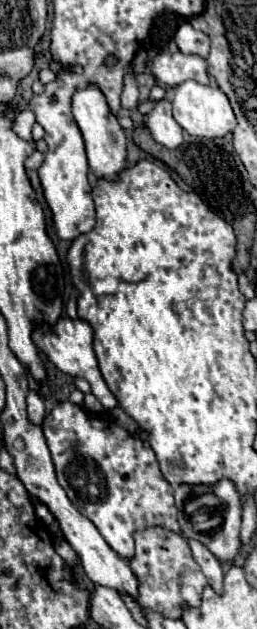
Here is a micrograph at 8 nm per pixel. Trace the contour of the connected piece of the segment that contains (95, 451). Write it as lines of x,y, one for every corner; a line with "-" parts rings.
69,401
57,405
51,415
43,419
43,433
59,485
119,557
133,559
135,531
163,527
181,533
177,507
173,503
173,487
161,475
153,449
143,447
139,437
121,429
115,421
105,421
105,417
97,419

